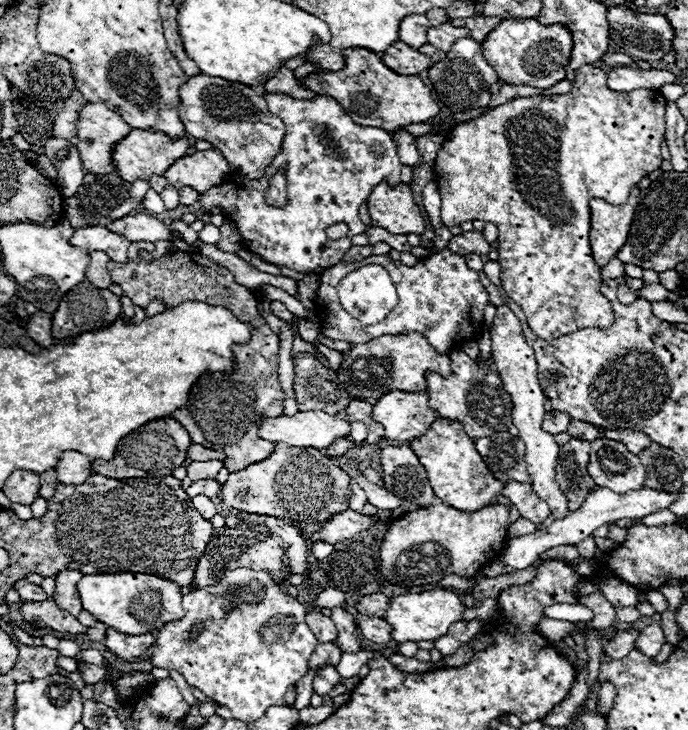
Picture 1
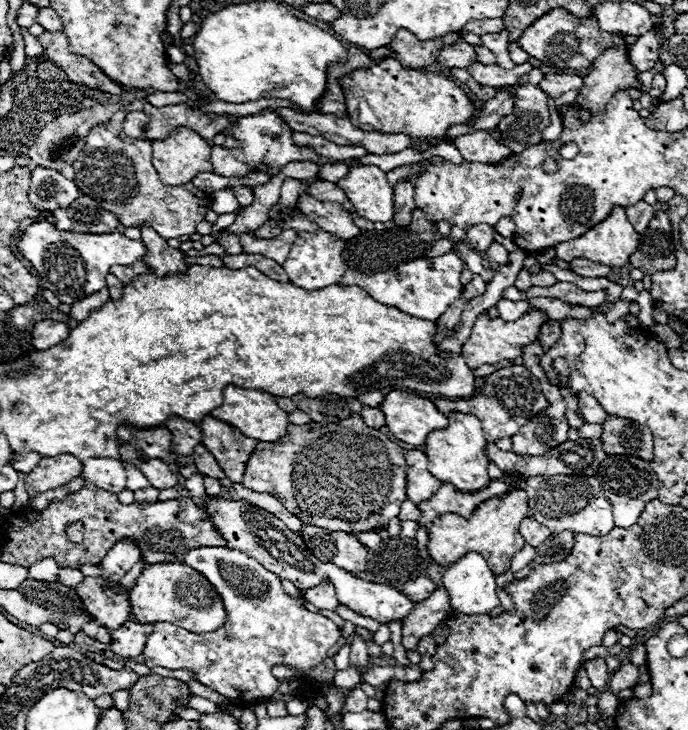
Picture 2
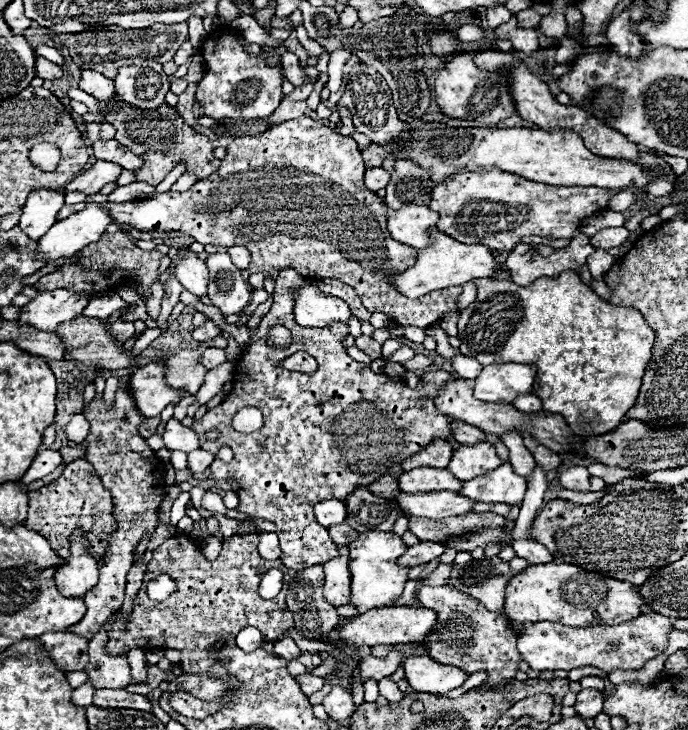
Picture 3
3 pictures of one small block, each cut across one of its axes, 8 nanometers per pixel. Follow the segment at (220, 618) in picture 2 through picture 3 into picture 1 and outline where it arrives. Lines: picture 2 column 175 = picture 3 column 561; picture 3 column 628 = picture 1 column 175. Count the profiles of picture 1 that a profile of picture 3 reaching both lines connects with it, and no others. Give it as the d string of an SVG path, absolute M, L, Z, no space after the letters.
M122 572L120 574L84 574L76 584L82 608L102 624L124 634L146 634L160 626L184 618L182 594L176 582L156 578L152 574Z

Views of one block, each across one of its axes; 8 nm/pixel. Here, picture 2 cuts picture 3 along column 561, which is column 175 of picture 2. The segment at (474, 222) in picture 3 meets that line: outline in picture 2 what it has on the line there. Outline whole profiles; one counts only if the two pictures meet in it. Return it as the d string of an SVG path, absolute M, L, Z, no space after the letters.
M116 112L114 118L108 124L96 126L92 128L92 132L88 134L86 146L80 152L80 158L74 162L74 182L80 188L80 192L84 196L90 196L92 200L96 200L96 204L112 214L116 214L118 222L124 228L138 228L142 224L150 224L162 238L178 238L178 236L188 236L192 232L196 232L196 224L204 220L206 212L210 210L210 196L196 190L196 186L192 186L192 182L182 184L182 186L166 186L162 184L162 180L158 178L156 168L152 166L152 144L150 140L132 140L122 132L122 120L124 120L126 112Z

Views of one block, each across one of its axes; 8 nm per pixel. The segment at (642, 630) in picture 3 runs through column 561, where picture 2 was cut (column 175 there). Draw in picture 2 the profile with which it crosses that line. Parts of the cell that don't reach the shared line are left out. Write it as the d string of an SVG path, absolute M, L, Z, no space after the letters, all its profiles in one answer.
M200 546L192 548L184 556L184 562L202 572L220 590L228 622L208 634L194 634L170 622L154 624L154 632L148 636L142 654L148 668L188 668L198 674L204 686L210 686L218 694L230 700L254 702L258 698L270 698L276 692L280 682L272 676L272 666L290 664L298 670L308 670L318 666L338 642L340 630L332 620L306 610L282 590L276 574L240 550Z

